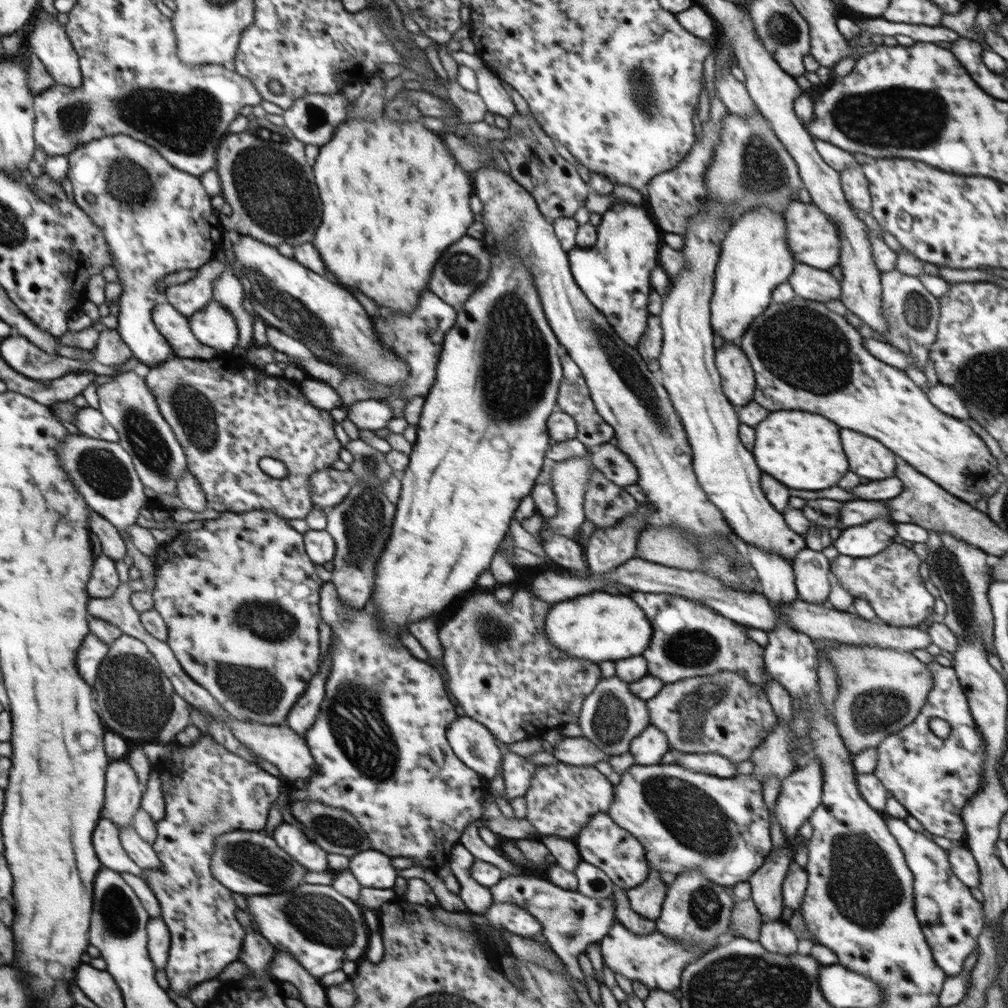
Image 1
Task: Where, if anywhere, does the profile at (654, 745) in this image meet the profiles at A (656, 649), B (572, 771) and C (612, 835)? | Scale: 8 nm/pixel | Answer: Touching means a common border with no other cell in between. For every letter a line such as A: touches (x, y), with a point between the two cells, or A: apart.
A: apart
B: apart
C: apart

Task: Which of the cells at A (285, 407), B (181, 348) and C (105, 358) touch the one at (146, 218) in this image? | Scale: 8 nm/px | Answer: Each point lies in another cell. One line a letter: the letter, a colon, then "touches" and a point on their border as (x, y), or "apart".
A: touches (162, 363)
B: touches (157, 328)
C: touches (124, 341)

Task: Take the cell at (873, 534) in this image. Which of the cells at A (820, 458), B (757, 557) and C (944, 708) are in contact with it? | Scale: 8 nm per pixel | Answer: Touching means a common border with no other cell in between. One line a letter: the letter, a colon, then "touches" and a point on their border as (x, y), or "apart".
A: apart
B: apart
C: apart

